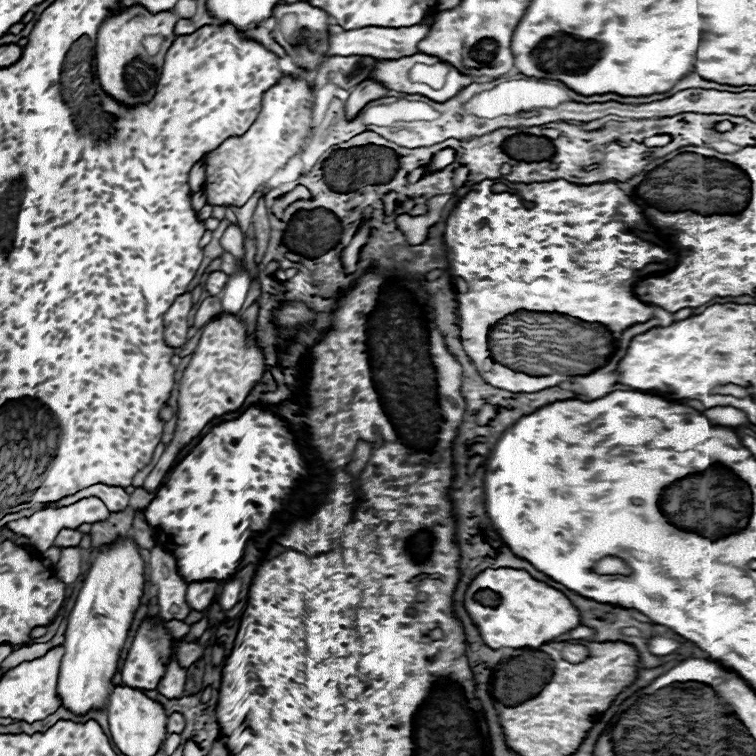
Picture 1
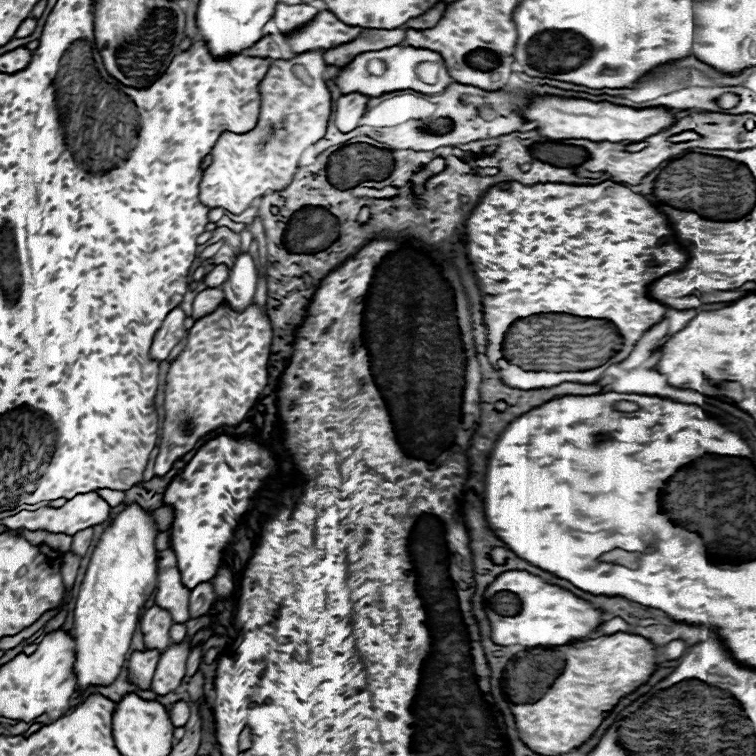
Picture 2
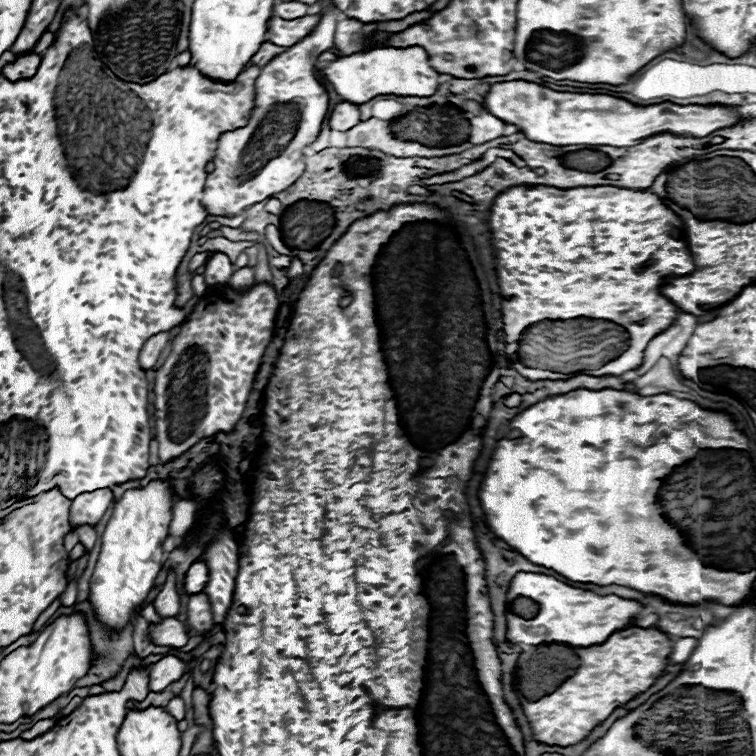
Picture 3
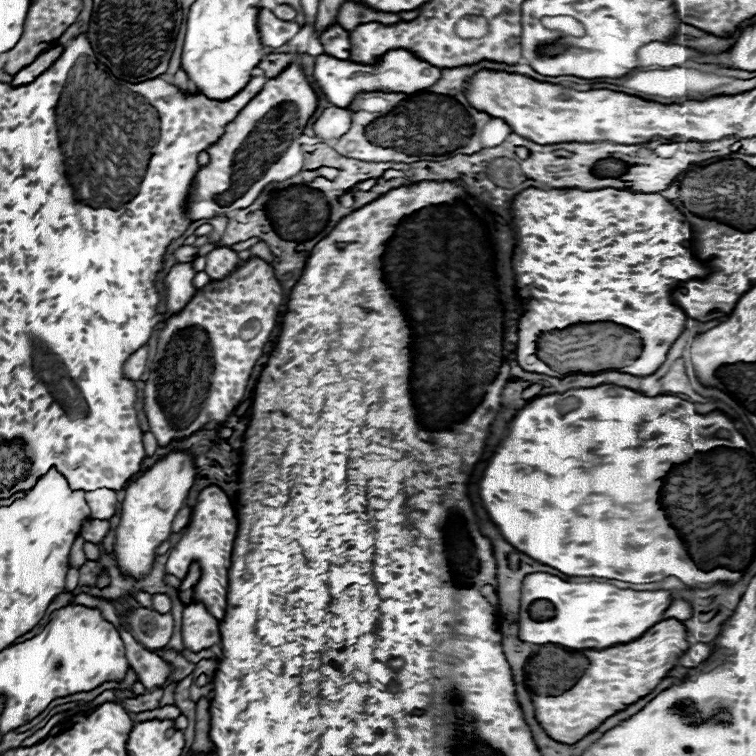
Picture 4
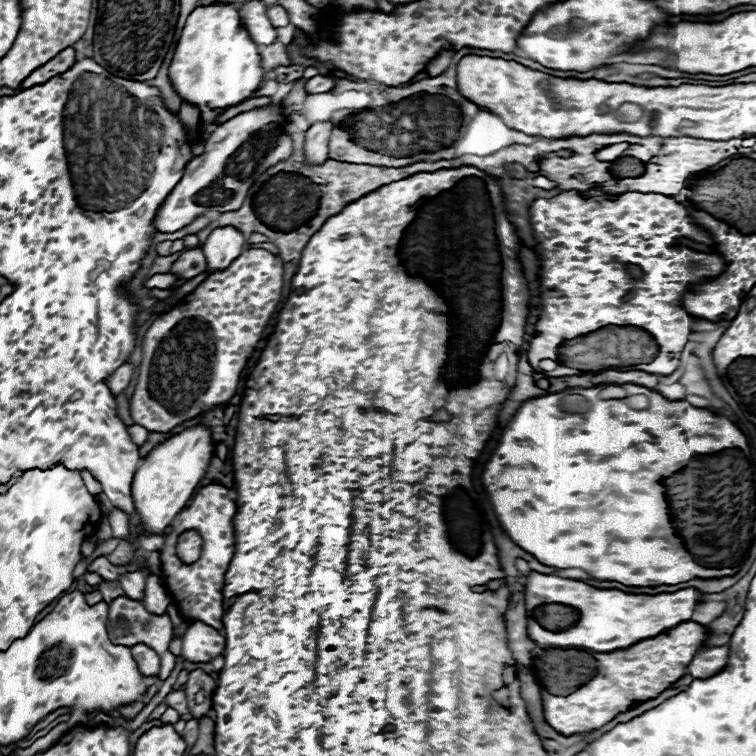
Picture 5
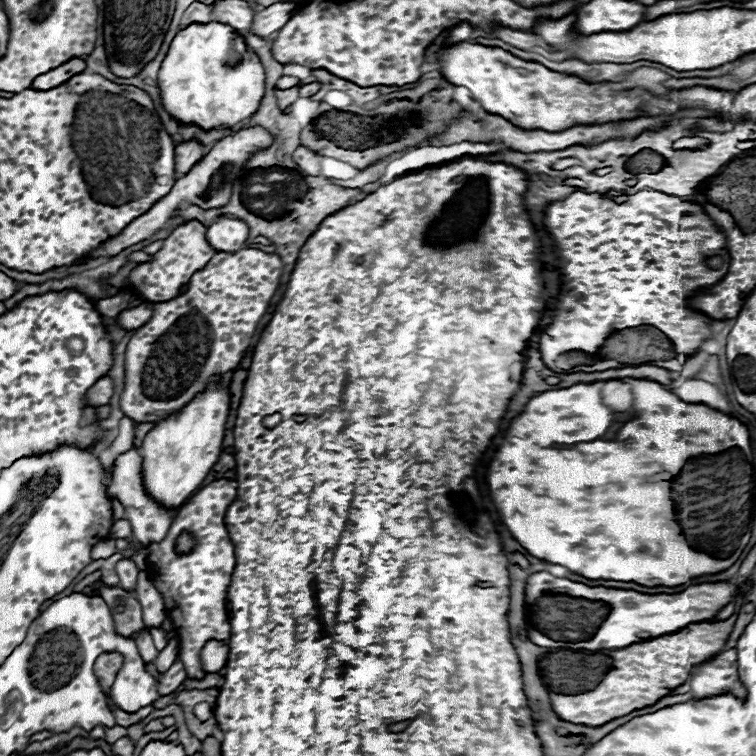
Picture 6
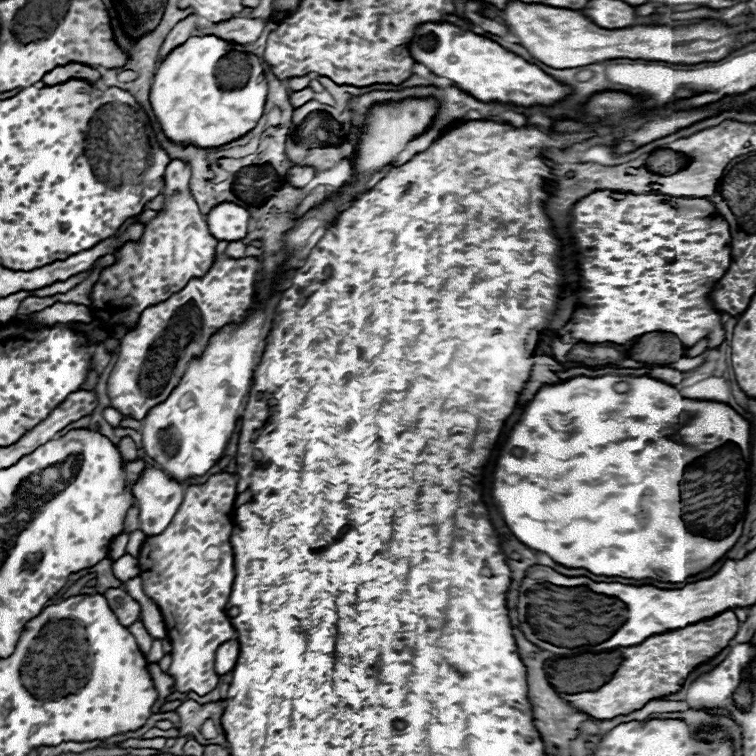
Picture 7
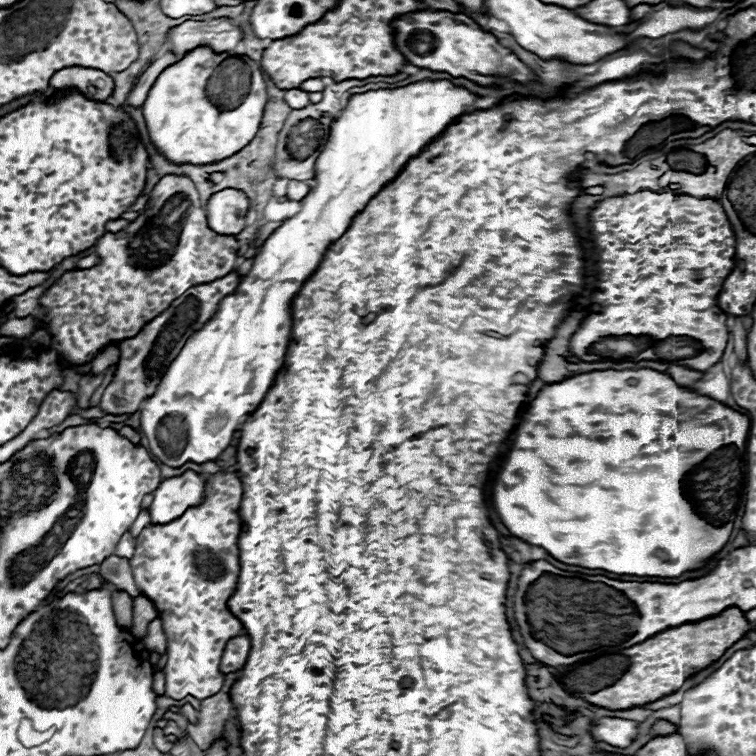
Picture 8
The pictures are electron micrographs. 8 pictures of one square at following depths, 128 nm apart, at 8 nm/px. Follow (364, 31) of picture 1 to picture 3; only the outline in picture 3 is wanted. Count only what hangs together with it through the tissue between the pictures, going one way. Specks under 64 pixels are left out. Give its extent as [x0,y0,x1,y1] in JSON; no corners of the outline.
[266,16,318,46]

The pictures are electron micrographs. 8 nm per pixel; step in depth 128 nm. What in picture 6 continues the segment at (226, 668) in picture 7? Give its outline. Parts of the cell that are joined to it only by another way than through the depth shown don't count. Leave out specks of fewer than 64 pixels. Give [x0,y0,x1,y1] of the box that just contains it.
[202,640,230,672]

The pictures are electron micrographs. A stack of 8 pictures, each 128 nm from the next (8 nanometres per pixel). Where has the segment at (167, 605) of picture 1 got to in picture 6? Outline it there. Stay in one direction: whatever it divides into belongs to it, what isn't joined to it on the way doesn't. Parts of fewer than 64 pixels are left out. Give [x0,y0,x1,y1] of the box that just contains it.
[134,572,166,626]

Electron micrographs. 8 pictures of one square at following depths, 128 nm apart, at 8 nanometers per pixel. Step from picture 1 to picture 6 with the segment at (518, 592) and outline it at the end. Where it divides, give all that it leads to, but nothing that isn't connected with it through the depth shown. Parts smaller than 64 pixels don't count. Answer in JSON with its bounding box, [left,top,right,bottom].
[526,572,738,650]

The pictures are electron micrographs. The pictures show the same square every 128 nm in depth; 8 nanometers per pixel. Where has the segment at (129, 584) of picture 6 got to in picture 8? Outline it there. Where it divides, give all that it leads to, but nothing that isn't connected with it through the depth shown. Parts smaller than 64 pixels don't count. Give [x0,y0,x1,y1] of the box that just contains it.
[114,532,134,558]

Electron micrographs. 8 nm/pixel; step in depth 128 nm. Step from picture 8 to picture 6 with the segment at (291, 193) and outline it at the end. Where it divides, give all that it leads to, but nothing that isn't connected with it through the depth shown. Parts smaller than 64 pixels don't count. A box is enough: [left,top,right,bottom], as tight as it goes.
[292,148,322,176]

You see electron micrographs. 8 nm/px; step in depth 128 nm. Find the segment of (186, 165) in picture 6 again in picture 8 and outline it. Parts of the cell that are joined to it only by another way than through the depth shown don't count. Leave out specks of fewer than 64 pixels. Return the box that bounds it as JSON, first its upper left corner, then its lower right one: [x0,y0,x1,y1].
[40,176,240,366]

